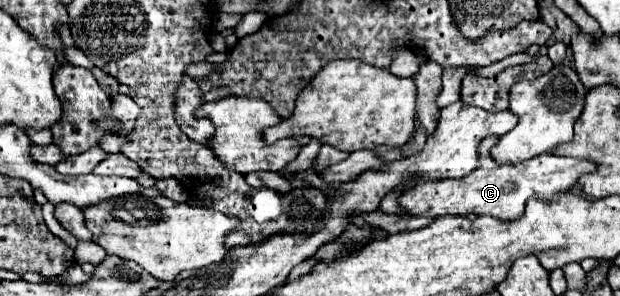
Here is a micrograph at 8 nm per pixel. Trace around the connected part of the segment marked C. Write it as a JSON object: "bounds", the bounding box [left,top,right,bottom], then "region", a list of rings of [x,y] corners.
{"bounds":[401,137,597,221],"region":[[[485,137],[479,145],[479,167],[473,173],[461,179],[445,179],[445,181],[423,181],[415,189],[405,191],[401,195],[401,209],[413,217],[441,217],[441,215],[491,215],[495,219],[513,221],[519,219],[525,211],[525,203],[529,197],[551,199],[557,193],[565,193],[573,187],[577,177],[583,173],[593,173],[597,167],[587,159],[575,157],[557,157],[545,153],[541,157],[533,157],[529,161],[521,161],[517,165],[499,165],[491,157],[491,147],[499,137]]]}

